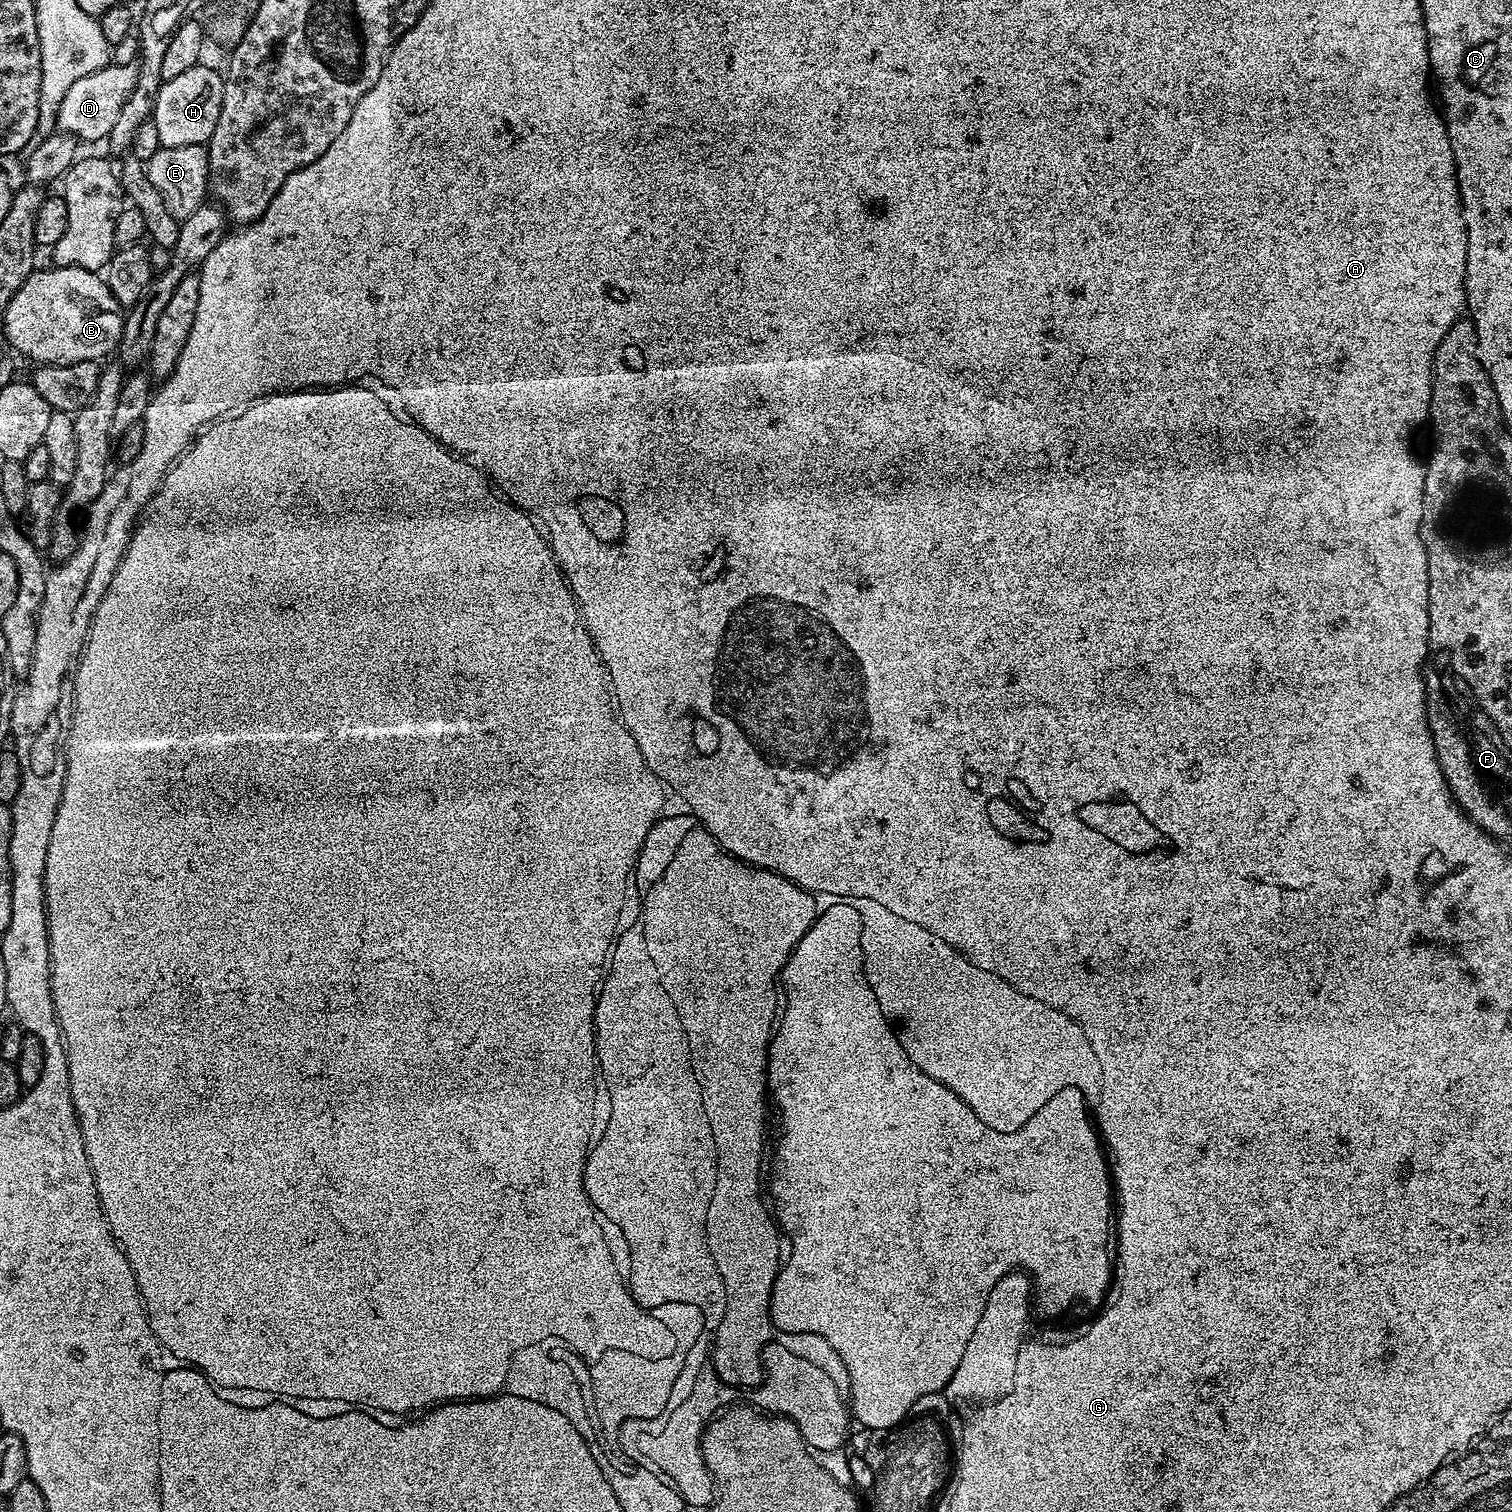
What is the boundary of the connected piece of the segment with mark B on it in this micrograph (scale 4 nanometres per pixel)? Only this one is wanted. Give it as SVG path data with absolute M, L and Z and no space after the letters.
M47 266L33 270L2 309L3 339L40 366L99 361L120 342L124 312L99 271Z

